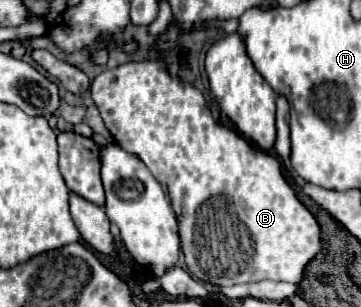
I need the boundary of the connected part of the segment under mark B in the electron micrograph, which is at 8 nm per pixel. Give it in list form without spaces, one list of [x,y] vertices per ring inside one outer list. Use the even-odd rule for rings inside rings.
[[[147,60],[103,70],[91,84],[91,96],[115,142],[123,150],[139,156],[151,174],[167,186],[167,194],[179,218],[185,264],[197,280],[219,288],[261,280],[301,282],[307,262],[321,246],[317,220],[297,200],[273,156],[253,148],[237,132],[213,120],[201,90],[179,78],[171,78],[159,62]]]

